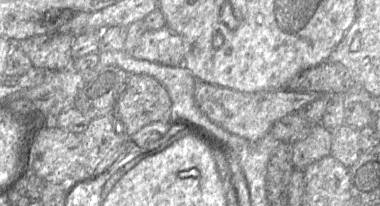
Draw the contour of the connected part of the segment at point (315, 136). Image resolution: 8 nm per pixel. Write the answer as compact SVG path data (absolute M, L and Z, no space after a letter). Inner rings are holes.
M321 123L312 125L309 133L292 144L292 161L295 169L304 170L308 165L331 155L333 133Z

